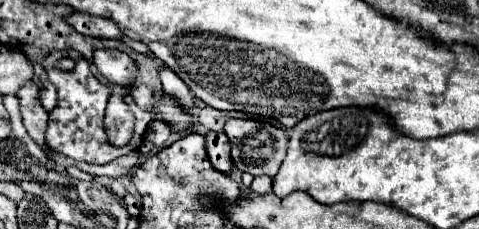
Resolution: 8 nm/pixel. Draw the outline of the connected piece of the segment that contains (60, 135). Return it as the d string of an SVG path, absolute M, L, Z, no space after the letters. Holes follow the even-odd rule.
M74 50L52 52L48 56L48 60L44 62L44 68L46 68L48 76L50 76L50 82L58 90L58 104L50 112L48 130L46 130L46 142L48 142L48 146L52 146L56 152L62 152L62 154L66 154L66 156L70 156L74 160L86 160L86 162L94 162L94 164L106 164L106 162L112 162L114 158L118 158L122 154L128 154L128 152L136 150L142 144L146 126L152 120L152 116L148 112L140 110L131 95L130 98L126 98L125 95L124 101L133 113L136 112L137 123L134 125L134 134L132 134L132 138L130 138L130 142L126 146L112 146L108 142L108 134L106 134L106 128L104 128L104 112L106 112L108 98L110 98L110 88L102 86L96 80L96 76L90 72L88 62L78 52L74 52ZM62 58L74 60L74 70L68 72L68 70L60 70L58 66L54 66Z

